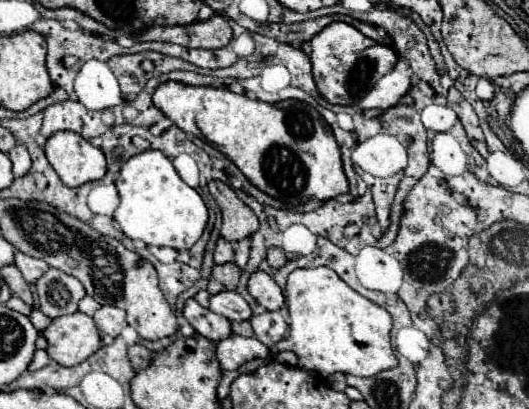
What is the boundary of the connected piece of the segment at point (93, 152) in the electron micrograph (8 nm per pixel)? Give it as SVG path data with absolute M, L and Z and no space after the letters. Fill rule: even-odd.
M54 133L46 141L46 157L68 187L80 187L106 175L104 153L78 133Z

